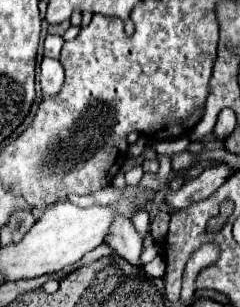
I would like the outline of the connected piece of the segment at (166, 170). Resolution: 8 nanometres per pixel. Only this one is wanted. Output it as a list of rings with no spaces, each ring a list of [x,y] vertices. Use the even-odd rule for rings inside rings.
[[[158,155],[157,159],[158,163],[160,163],[158,175],[146,173],[144,179],[142,179],[142,183],[139,183],[139,187],[158,191],[158,189],[162,189],[162,187],[168,183],[168,177],[170,177],[170,171],[172,171],[172,167],[170,167],[170,157],[168,157],[168,155]]]

